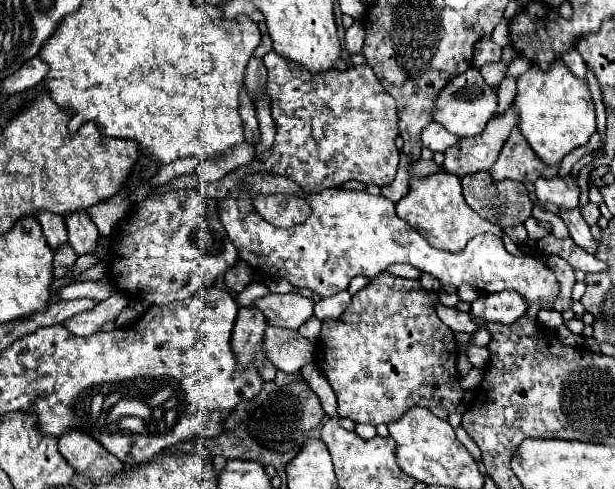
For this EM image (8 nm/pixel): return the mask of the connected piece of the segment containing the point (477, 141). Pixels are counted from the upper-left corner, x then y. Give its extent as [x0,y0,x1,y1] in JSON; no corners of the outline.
[443,108,517,178]

